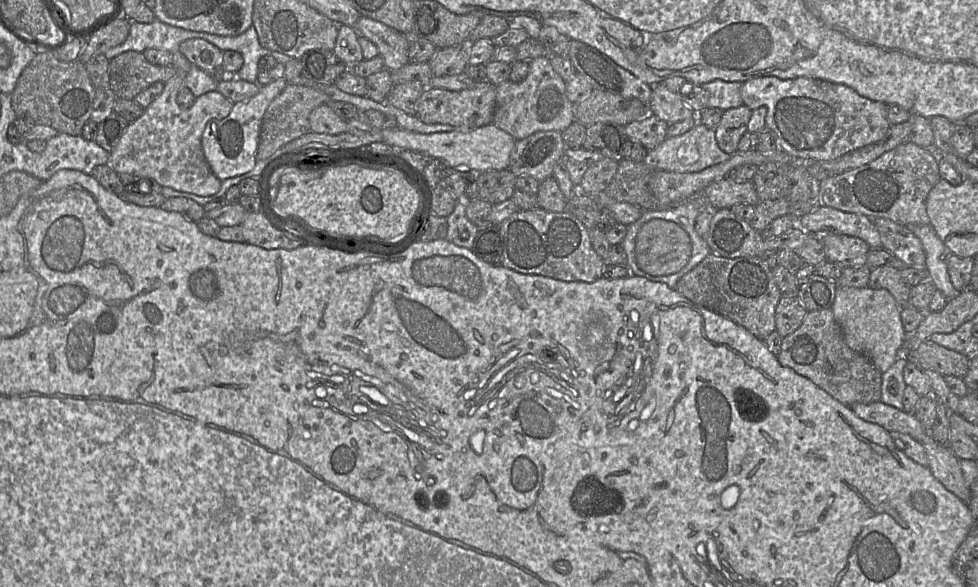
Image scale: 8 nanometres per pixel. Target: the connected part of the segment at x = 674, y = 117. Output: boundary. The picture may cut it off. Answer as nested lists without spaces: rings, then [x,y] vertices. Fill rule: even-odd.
[[[662,83],[652,86],[649,113],[665,121],[668,125],[696,117],[680,97]]]

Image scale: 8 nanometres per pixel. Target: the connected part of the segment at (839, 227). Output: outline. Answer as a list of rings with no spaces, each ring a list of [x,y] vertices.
[[[820,206],[797,219],[797,225],[811,234],[839,233],[860,238],[871,249],[881,247],[880,235],[873,224],[873,219],[862,214]]]

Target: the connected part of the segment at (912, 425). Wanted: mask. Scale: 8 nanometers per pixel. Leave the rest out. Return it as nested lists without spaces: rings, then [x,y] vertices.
[[[881,401],[856,403],[850,408],[859,418],[878,424],[889,432],[908,434],[921,444],[925,436],[930,434],[914,414],[901,411]]]

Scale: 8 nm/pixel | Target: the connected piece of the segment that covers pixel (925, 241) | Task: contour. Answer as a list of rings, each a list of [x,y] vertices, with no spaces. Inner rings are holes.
[[[930,224],[910,227],[913,234],[919,238],[926,255],[926,269],[929,279],[936,289],[940,290],[947,299],[956,297],[960,292],[951,283],[946,257],[950,253]]]

